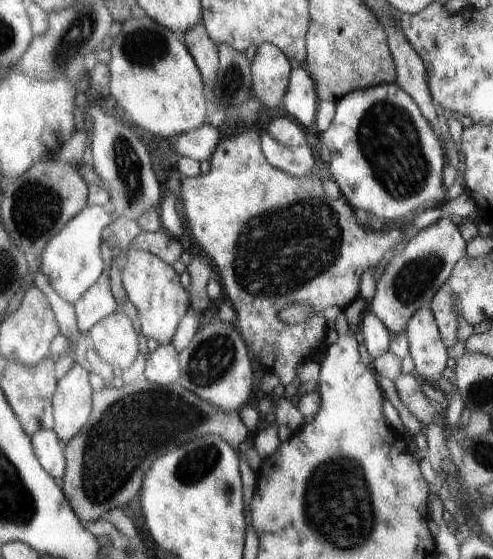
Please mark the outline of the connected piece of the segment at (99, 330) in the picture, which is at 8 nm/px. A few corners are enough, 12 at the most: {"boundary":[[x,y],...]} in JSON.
{"boundary":[[123,311],[90,331],[91,346],[119,372],[145,351]]}

